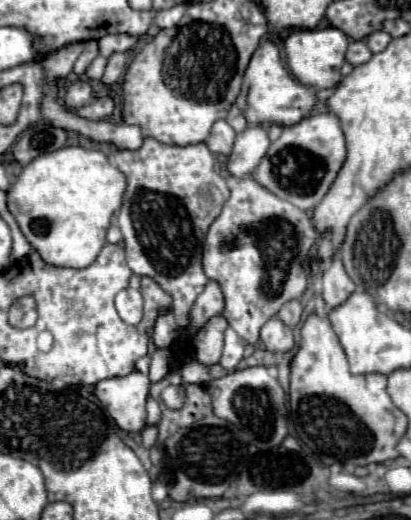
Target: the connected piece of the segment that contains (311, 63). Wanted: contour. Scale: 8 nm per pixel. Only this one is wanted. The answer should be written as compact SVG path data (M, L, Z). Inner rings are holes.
M322 28L322 30L292 30L284 42L284 50L288 56L288 66L294 72L294 76L306 84L306 86L318 86L322 88L330 88L334 84L338 84L342 80L340 68L344 64L344 54L348 48L348 38L342 30L338 28Z

